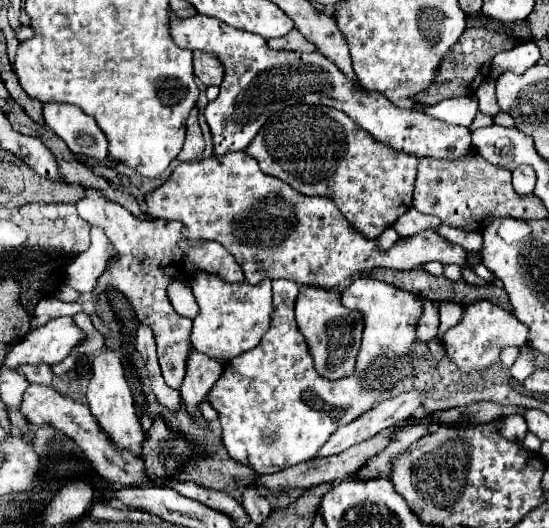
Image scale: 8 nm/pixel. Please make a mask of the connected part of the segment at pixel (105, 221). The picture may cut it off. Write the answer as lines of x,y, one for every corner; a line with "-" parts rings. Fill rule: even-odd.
86,189
86,197
76,203
78,215
86,219
90,225
98,225
114,247
114,257
108,261
108,269
100,275
100,289
114,287
118,289
132,305
142,325
148,325
156,337
158,347
158,363
162,367
162,377
172,389
180,389
184,367
188,363
188,355
194,349
191,328
193,321
180,316
170,305
168,299
168,283
170,281
192,281
194,271
206,271
216,275
228,283
244,281
244,273
240,273
240,265
232,261
232,255
216,241
204,241
200,245
190,245
184,241
182,227
178,221
166,219
138,219
128,209
118,203
104,201
96,189

